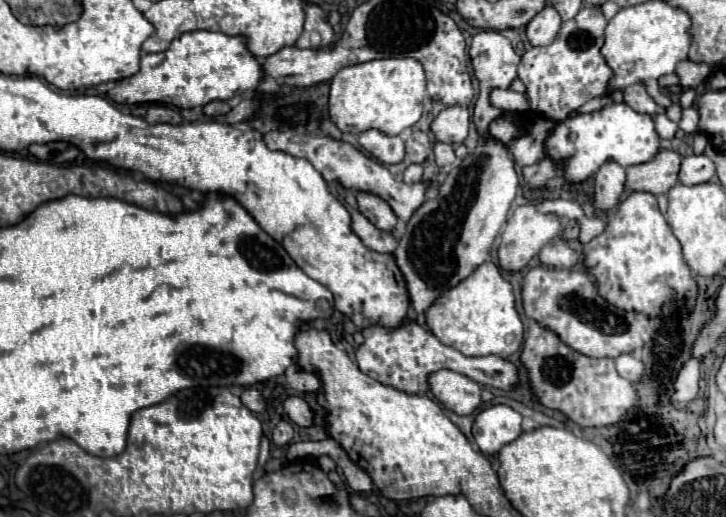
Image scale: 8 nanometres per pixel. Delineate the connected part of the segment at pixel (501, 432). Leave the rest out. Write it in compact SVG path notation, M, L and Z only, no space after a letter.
M490 405L480 411L472 425L472 435L482 453L498 453L506 443L514 441L522 429L522 415L508 405Z

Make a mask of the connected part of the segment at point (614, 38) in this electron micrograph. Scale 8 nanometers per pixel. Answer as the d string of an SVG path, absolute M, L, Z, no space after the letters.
M646 1L628 9L620 9L606 27L606 41L600 49L602 57L606 59L608 67L614 71L612 81L608 81L608 87L612 91L626 89L628 85L642 83L648 89L648 95L658 105L668 107L672 105L670 97L662 93L658 79L662 75L674 73L676 65L686 59L688 47L690 47L690 17L670 7L664 1Z

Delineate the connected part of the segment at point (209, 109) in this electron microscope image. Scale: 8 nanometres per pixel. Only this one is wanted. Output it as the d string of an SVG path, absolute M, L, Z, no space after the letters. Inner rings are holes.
M212 101L204 107L204 113L210 115L210 117L216 117L216 115L226 115L230 111L230 105L226 101Z

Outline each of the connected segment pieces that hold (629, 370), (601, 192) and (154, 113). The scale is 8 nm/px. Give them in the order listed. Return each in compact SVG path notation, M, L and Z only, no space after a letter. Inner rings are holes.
M620 355L620 357L614 359L614 363L616 363L618 375L622 375L624 379L628 379L628 381L638 381L638 379L642 379L644 367L642 367L642 363L640 363L638 359L634 359L632 355Z
M616 161L604 163L594 175L594 183L596 183L594 207L610 213L624 195L624 181L626 181L626 173L622 165L618 165Z
M150 105L146 113L148 123L170 123L170 125L180 125L182 117L176 109L166 107L166 105Z

